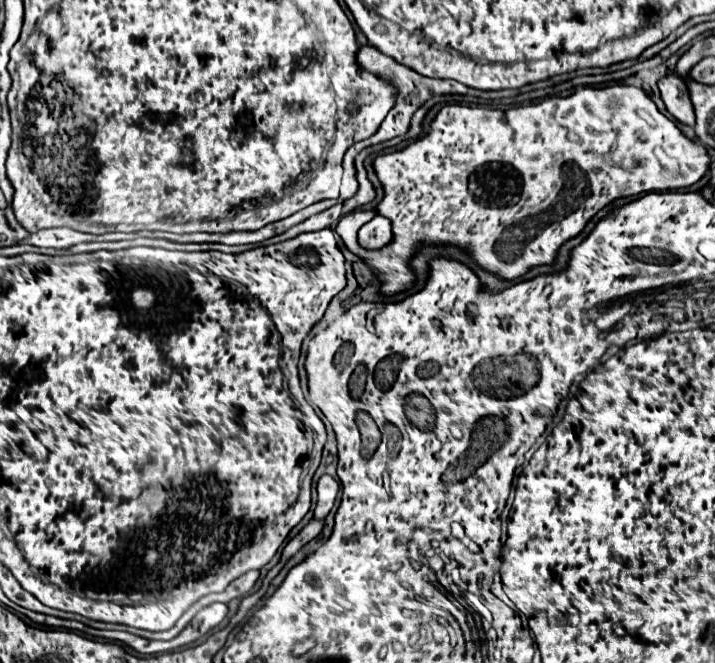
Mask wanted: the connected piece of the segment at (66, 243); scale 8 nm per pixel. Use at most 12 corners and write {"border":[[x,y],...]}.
{"border":[[49,228],[29,236],[41,248],[69,248],[93,242],[99,236],[71,228]]}

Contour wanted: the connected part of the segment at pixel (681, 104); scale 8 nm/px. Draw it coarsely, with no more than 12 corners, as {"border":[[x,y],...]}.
{"border":[[677,74],[659,80],[667,110],[693,126],[695,114],[685,80]]}

